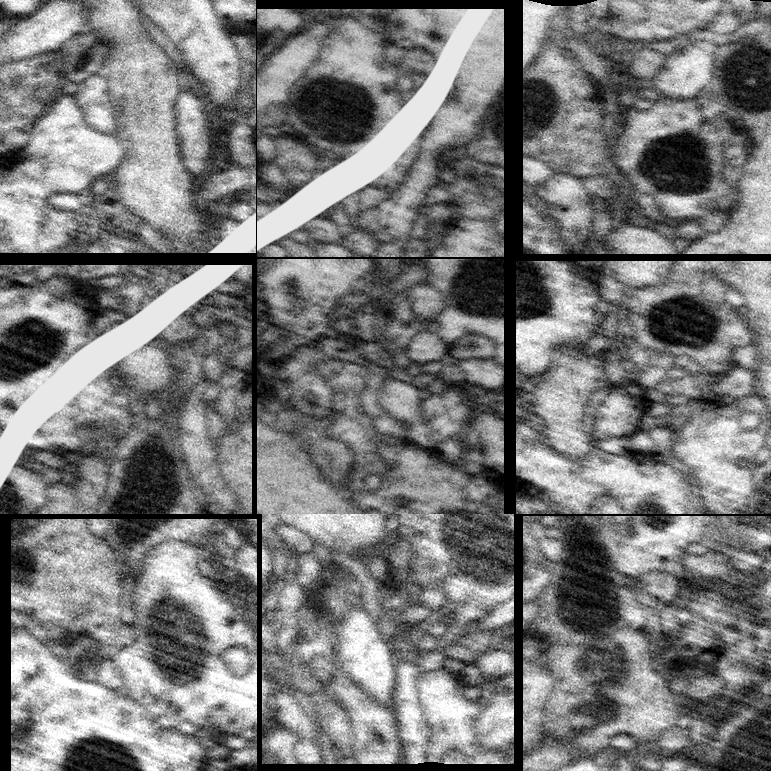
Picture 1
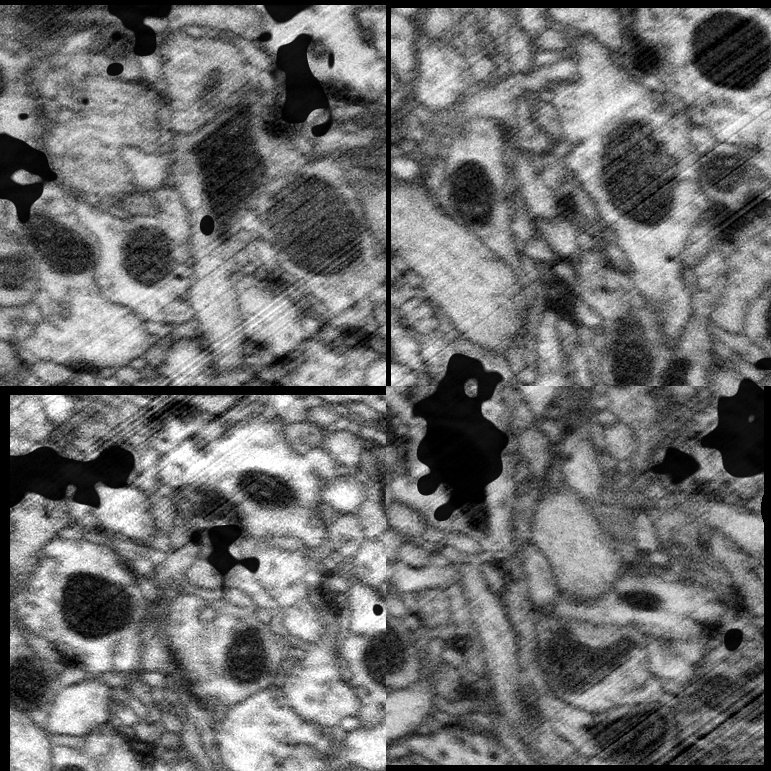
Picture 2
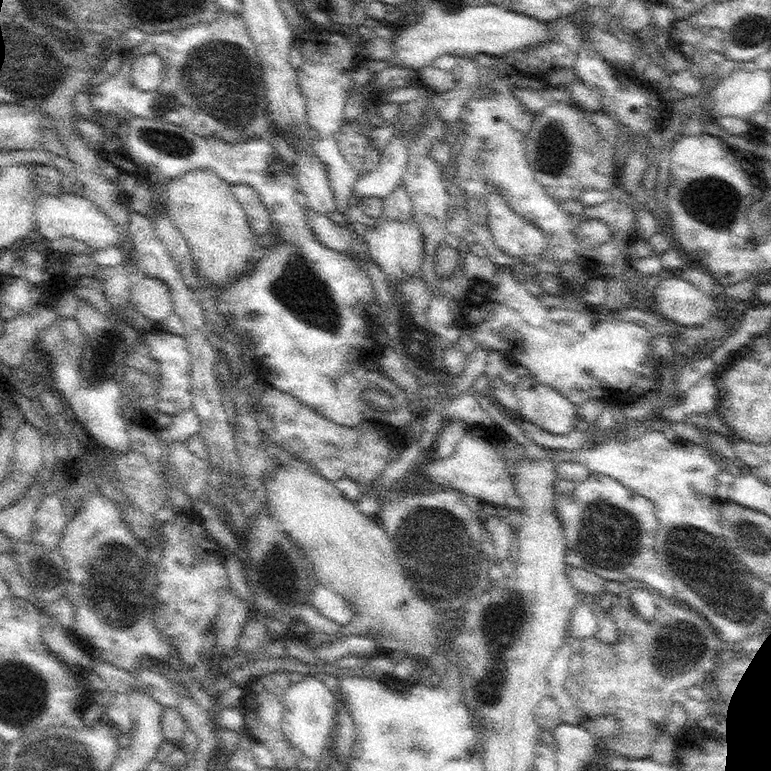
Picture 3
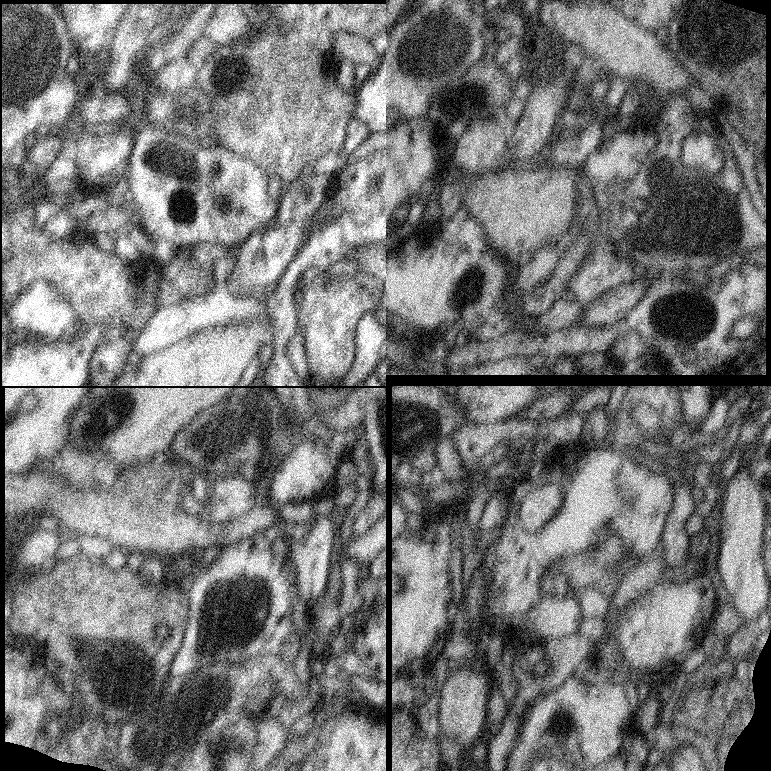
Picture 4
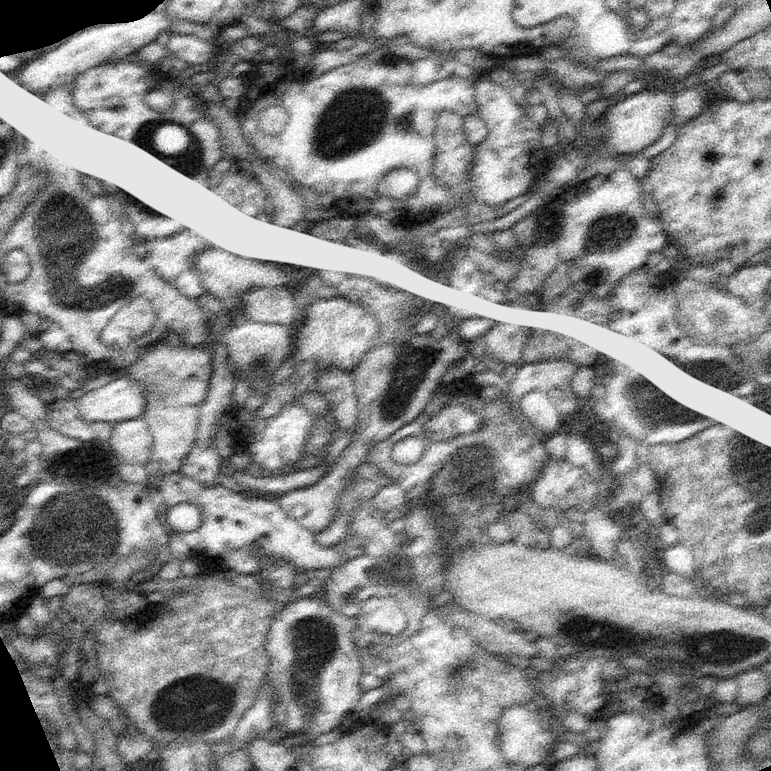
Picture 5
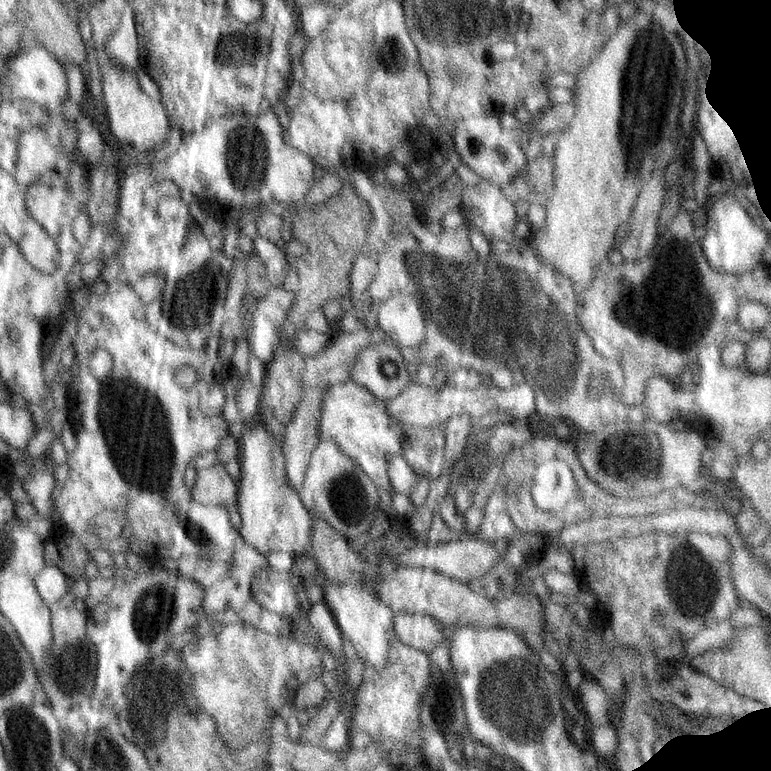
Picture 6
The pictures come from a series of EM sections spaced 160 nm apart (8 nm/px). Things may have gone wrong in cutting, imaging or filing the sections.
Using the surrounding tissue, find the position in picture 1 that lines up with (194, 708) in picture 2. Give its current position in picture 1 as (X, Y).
(576, 63)

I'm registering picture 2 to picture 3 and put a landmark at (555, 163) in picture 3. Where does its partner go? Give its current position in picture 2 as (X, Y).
(247, 632)

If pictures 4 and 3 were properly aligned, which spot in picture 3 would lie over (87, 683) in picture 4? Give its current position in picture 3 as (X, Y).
(690, 680)

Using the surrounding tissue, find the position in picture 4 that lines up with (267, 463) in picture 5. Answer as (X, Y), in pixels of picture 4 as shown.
(396, 255)

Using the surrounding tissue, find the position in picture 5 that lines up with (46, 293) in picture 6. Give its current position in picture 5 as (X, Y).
(478, 28)

